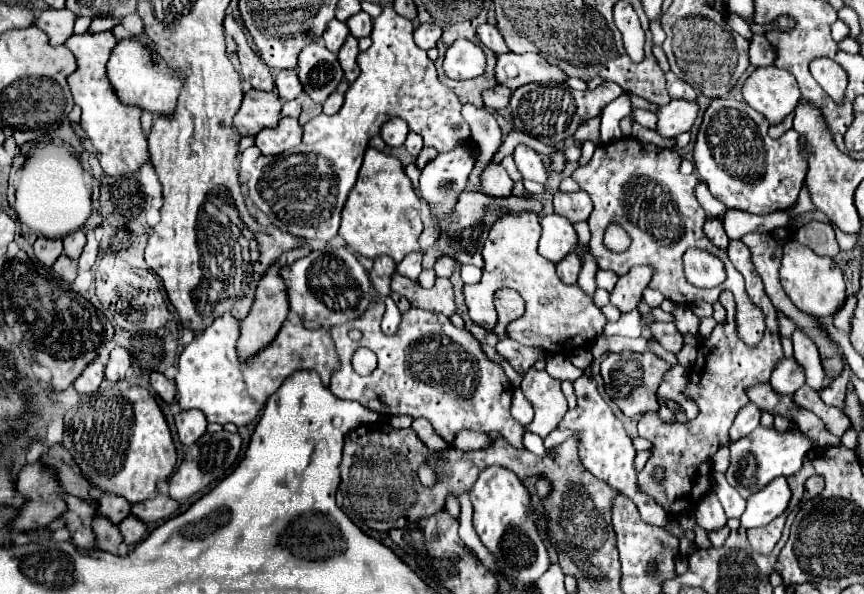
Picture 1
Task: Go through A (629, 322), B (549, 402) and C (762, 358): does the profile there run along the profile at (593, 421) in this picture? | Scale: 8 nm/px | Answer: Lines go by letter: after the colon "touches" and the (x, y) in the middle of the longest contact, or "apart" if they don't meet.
A: apart
B: touches (557, 424)
C: touches (652, 500)

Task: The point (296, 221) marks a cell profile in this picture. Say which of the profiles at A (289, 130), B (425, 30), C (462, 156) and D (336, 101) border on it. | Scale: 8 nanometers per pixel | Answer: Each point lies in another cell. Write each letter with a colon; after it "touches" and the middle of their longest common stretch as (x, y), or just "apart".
A: touches (284, 151)
B: touches (415, 42)
C: touches (449, 150)
D: touches (341, 106)

